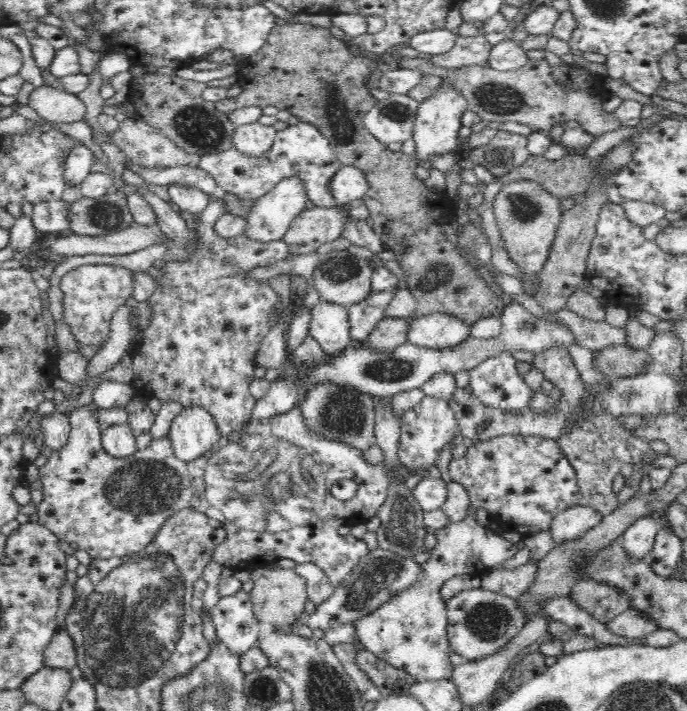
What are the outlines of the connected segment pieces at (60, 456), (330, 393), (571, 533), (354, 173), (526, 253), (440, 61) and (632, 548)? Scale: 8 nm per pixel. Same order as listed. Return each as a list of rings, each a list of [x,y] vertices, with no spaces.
[[[92,402],[68,415],[71,426],[68,444],[52,451],[47,462],[38,468],[44,499],[35,517],[35,522],[48,528],[60,541],[76,543],[79,549],[88,553],[91,561],[130,558],[145,550],[174,513],[190,507],[194,494],[188,465],[174,455],[174,445],[168,436],[152,440],[145,449],[137,449],[132,456],[116,458],[106,453],[102,446],[99,409]]]
[[[320,383],[307,390],[300,407],[307,427],[320,438],[337,440],[365,451],[377,444],[375,435],[375,399],[348,385]]]
[[[580,504],[563,511],[551,525],[551,536],[554,545],[581,538],[586,532],[596,527],[603,520],[594,508],[588,504]]]
[[[342,165],[329,184],[331,195],[340,204],[349,204],[357,198],[364,198],[369,190],[369,181],[363,170],[354,166]]]
[[[514,181],[499,190],[493,200],[493,212],[504,240],[504,248],[512,261],[527,276],[540,274],[549,257],[562,218],[560,201],[536,181]]]
[[[484,35],[472,37],[458,36],[456,45],[446,54],[432,55],[435,66],[460,71],[470,66],[485,66],[490,61],[493,46]]]
[[[646,516],[639,519],[621,537],[626,554],[630,555],[634,560],[638,559],[638,561],[648,559],[648,555],[655,544],[656,534],[660,529],[656,516]]]

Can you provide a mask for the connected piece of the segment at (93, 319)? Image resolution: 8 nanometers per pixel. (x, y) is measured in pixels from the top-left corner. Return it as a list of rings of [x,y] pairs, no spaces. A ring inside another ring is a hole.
[[[85,264],[78,266],[62,276],[60,288],[64,293],[63,316],[64,324],[70,326],[72,336],[80,346],[101,346],[107,341],[109,322],[113,314],[125,305],[134,294],[134,275],[130,269],[114,264]]]

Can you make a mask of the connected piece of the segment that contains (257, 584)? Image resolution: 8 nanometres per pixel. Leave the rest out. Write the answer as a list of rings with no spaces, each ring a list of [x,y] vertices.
[[[265,567],[251,570],[253,589],[251,590],[252,608],[258,622],[266,622],[277,628],[294,624],[304,612],[304,604],[308,600],[306,580],[294,569],[276,567],[268,570]]]

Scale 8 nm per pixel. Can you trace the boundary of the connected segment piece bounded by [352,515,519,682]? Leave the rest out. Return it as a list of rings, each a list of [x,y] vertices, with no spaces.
[[[474,515],[462,523],[448,525],[438,530],[430,541],[430,559],[421,566],[423,576],[408,590],[392,596],[384,606],[376,608],[360,620],[352,620],[362,648],[372,652],[388,664],[408,672],[418,682],[448,680],[453,673],[450,663],[448,617],[441,586],[459,575],[484,576],[492,568],[504,564],[518,553],[517,544],[512,544],[489,527],[478,524]]]

